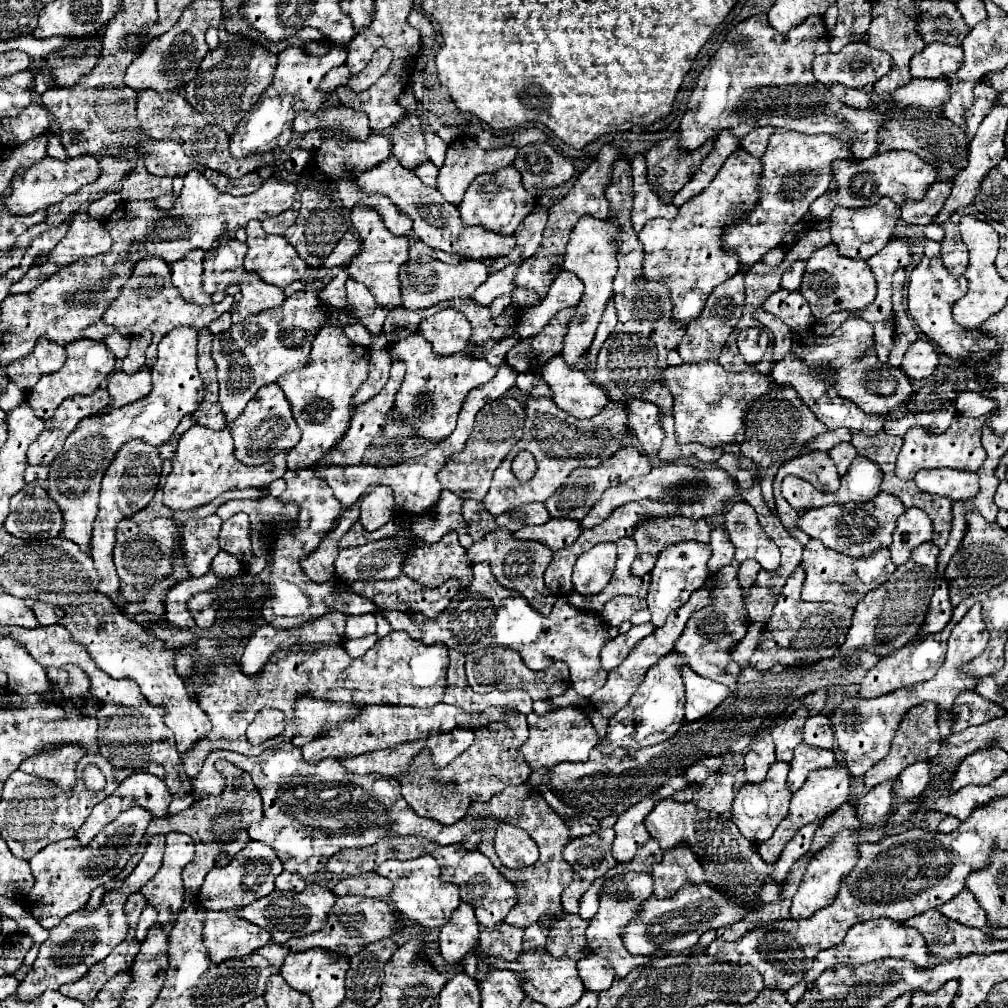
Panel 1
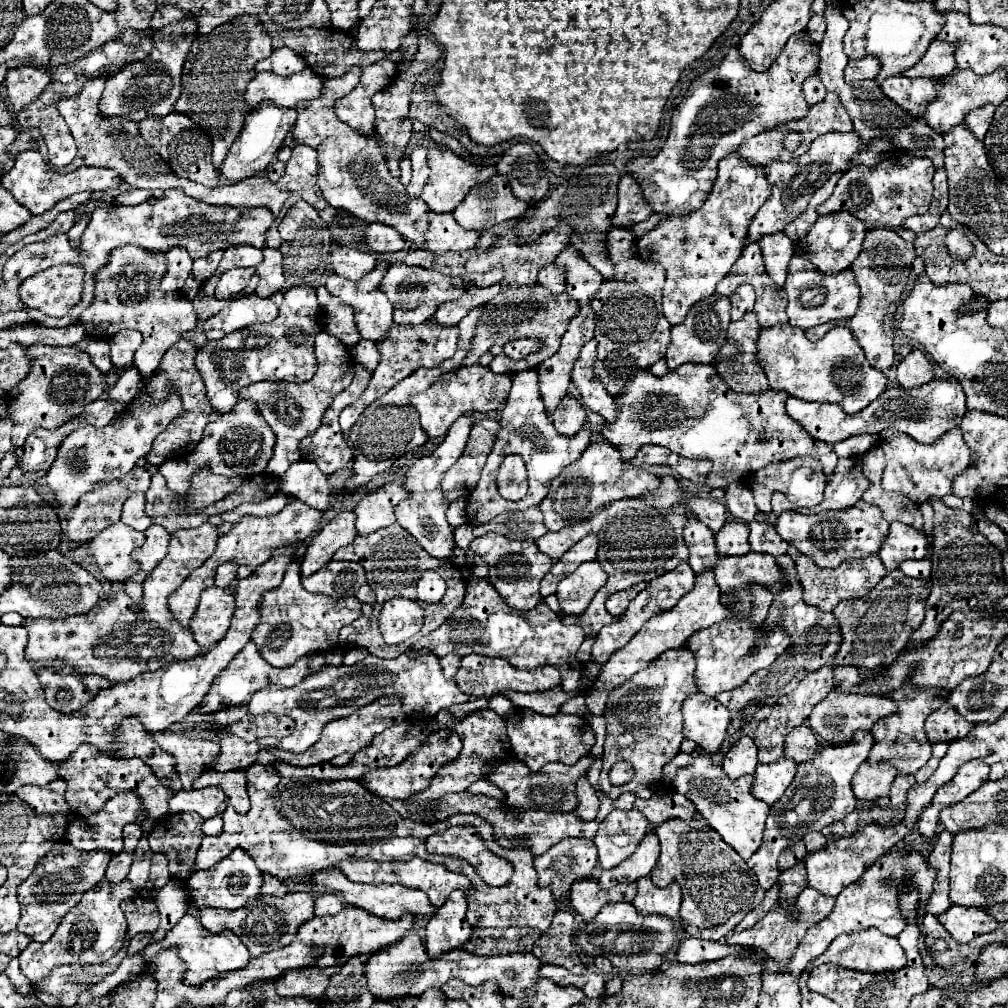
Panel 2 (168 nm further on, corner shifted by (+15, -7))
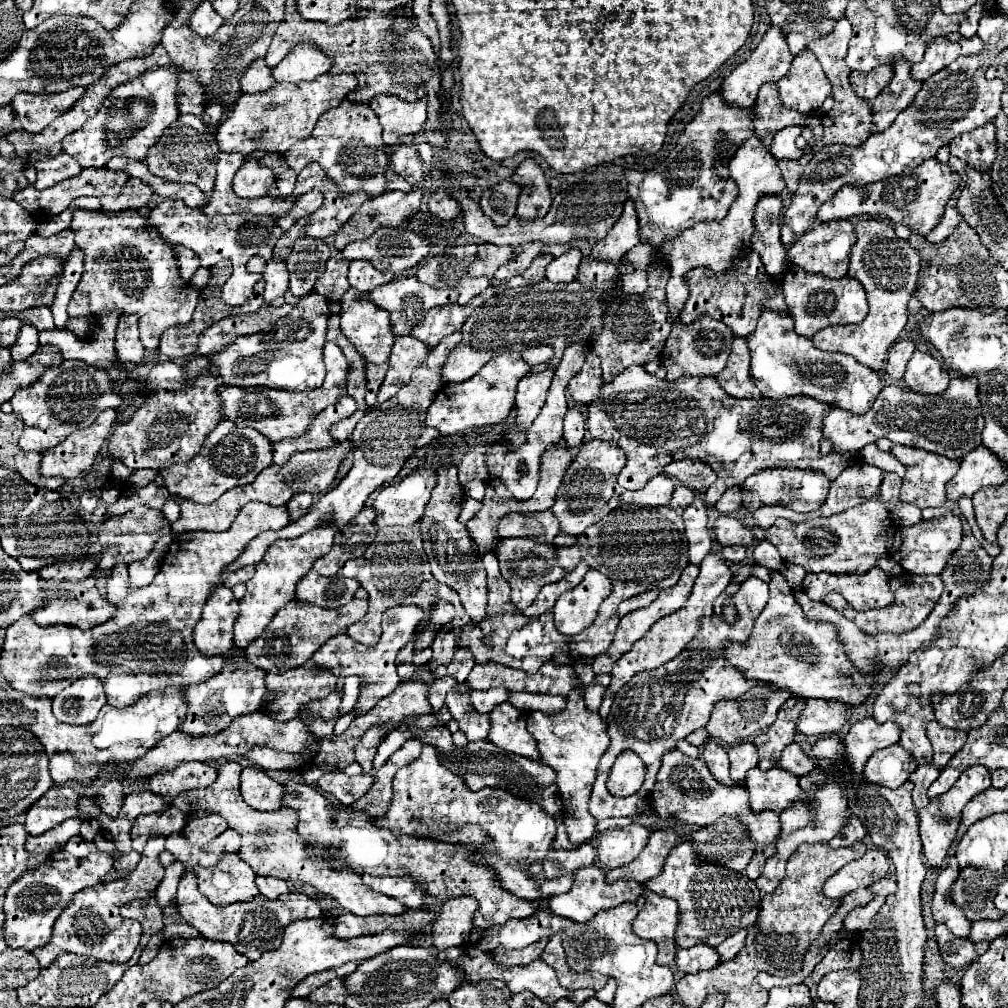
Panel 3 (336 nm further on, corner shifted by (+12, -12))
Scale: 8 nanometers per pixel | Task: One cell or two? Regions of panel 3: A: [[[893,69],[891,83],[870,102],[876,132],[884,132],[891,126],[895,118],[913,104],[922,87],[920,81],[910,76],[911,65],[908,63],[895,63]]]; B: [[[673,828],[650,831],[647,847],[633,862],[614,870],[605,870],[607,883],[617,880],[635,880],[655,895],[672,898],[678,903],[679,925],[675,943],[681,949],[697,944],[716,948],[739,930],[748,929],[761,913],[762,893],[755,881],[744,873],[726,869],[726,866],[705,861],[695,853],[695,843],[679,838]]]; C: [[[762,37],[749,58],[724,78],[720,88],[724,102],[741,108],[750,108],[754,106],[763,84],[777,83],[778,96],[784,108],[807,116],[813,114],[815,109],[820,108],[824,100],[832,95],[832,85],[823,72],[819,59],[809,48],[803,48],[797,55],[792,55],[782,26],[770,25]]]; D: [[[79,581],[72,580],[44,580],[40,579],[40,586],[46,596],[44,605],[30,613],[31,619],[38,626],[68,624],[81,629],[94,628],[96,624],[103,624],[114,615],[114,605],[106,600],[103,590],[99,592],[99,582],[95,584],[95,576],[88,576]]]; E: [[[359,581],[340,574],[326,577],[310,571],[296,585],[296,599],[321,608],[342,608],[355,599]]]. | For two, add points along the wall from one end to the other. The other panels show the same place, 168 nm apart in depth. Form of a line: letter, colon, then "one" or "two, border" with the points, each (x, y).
A: one
B: two, border (679, 838), (668, 851), (660, 872), (643, 884)
C: two, border (794, 55), (788, 69), (775, 82)
D: one
E: one

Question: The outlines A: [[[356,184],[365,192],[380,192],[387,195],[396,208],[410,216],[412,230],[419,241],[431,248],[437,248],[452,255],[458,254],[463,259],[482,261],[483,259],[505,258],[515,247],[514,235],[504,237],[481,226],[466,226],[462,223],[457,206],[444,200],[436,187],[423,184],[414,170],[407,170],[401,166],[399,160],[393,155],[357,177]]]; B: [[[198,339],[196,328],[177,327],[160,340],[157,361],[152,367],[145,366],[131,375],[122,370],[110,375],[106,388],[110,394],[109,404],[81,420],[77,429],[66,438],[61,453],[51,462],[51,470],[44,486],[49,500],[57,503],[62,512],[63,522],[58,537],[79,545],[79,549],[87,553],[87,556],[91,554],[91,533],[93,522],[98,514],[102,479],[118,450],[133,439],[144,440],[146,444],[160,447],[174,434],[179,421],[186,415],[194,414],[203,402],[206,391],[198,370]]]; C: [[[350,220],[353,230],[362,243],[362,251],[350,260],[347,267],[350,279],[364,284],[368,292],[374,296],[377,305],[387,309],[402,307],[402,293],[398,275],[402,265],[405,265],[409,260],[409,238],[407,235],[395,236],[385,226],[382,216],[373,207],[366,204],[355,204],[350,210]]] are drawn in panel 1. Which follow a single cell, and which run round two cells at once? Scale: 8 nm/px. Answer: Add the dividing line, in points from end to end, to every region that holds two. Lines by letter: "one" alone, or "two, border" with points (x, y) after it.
A: one
B: two, border (150, 367), (151, 389), (144, 396), (108, 412), (95, 414)
C: one

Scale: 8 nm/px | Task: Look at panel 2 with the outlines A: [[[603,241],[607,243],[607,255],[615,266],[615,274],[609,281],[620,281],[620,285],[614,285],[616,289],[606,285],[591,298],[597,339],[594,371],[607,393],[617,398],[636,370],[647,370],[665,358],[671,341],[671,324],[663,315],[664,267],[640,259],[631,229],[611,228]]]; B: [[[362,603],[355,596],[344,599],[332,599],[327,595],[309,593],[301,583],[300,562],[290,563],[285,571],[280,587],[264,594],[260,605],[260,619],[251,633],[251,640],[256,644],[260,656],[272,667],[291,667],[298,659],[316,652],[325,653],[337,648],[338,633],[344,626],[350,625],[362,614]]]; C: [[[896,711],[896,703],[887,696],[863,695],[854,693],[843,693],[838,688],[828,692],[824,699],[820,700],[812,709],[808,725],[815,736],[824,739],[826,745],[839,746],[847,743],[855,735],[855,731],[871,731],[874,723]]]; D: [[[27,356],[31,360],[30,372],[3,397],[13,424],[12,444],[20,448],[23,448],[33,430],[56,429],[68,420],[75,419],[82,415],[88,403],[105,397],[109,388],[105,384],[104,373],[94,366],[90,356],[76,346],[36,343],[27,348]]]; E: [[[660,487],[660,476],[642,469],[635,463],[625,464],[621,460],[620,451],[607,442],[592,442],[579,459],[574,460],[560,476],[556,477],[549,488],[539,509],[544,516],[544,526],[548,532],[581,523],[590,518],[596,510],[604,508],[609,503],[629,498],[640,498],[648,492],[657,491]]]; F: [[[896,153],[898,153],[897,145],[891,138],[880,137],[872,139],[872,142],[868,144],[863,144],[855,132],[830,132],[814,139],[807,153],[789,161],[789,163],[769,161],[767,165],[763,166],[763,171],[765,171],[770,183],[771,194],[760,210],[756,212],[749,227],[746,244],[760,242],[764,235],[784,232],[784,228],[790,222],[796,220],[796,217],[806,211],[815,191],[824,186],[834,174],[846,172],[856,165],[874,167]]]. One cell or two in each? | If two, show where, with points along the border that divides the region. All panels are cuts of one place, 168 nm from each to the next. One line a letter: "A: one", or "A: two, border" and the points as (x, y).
A: one
B: one
C: one
D: one
E: one
F: one

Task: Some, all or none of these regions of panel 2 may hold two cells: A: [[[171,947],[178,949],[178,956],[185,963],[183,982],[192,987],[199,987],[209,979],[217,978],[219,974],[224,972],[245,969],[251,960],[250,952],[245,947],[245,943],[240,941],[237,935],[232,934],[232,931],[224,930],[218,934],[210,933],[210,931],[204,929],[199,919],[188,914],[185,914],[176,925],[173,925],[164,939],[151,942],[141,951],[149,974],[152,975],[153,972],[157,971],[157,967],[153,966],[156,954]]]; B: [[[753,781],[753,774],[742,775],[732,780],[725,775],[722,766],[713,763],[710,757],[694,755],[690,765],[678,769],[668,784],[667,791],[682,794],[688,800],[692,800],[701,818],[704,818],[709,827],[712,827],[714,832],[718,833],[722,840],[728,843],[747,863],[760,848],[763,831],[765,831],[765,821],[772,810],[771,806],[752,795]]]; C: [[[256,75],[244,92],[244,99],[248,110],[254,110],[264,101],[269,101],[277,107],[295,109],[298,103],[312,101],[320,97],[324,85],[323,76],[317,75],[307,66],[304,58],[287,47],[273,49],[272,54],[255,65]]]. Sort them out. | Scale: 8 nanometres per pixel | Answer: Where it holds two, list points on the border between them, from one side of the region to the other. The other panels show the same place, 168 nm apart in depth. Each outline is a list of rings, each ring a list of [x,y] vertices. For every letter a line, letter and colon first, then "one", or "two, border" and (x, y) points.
A: one
B: one
C: two, border (307, 66), (285, 76), (271, 71), (261, 71), (256, 74)

